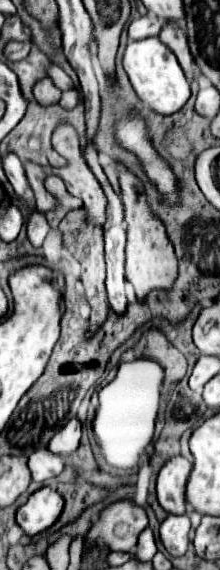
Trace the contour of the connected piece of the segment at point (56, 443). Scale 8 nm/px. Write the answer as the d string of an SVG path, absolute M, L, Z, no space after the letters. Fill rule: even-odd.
M73 416L49 442L49 450L57 452L57 454L71 454L77 446L79 446L79 438L81 438L81 420L77 416Z

